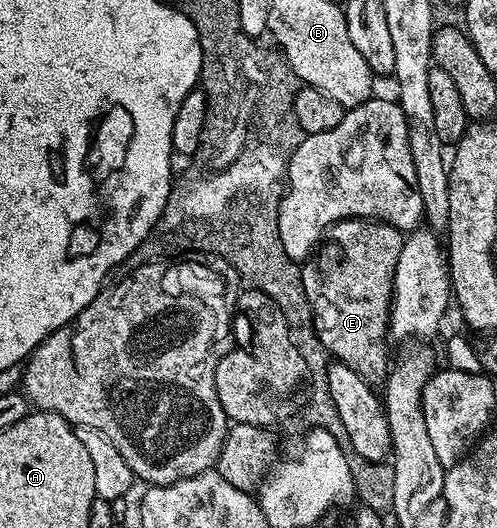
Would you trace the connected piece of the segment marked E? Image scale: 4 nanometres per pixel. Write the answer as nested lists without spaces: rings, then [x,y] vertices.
[[[349,217],[328,227],[326,236],[339,248],[339,266],[318,285],[308,280],[307,298],[311,304],[313,328],[332,358],[349,366],[368,383],[382,382],[389,372],[387,341],[391,316],[391,288],[395,282],[397,259],[403,250],[404,234],[383,221],[365,217]]]

